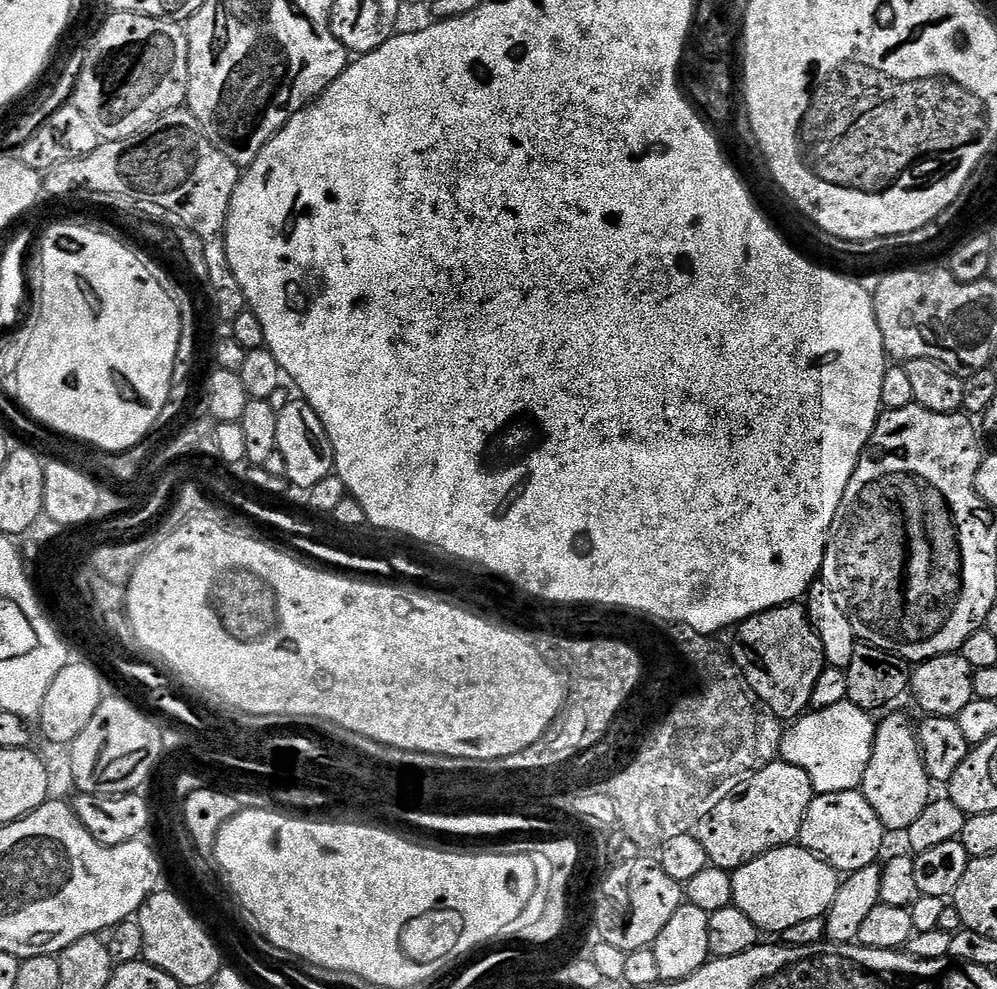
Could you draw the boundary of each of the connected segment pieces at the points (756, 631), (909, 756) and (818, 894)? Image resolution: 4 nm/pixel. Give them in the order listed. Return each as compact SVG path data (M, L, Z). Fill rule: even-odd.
M796 602L783 604L780 608L771 608L769 612L751 616L749 620L739 625L736 634L734 659L757 701L763 707L769 708L781 721L795 721L811 705L814 682L818 682L818 674L822 674L826 666L822 642L812 629L807 611Z
M889 711L884 721L876 725L876 740L873 743L873 756L866 770L862 791L866 802L874 806L889 833L907 833L908 827L926 810L928 801L933 799L934 781L928 775L924 764L924 752L920 749L917 725L904 712Z
M785 846L746 862L732 872L733 905L759 926L761 933L783 934L798 922L827 913L842 880L835 868L803 846Z

